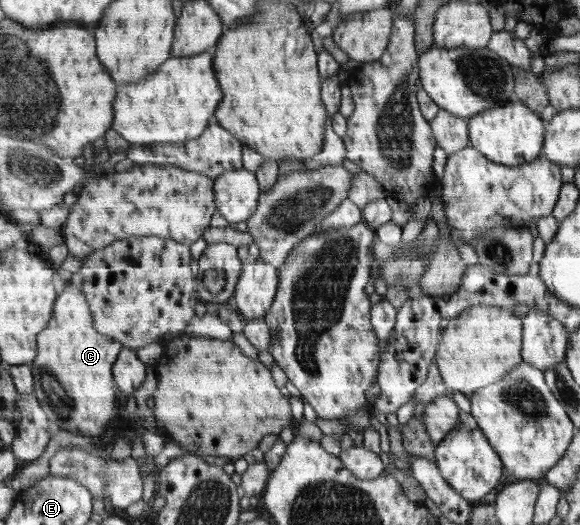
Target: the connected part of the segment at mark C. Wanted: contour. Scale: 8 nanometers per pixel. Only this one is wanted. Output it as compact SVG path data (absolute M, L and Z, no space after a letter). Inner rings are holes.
M73 278L60 289L54 305L54 315L46 331L38 337L40 355L34 367L50 367L50 371L34 371L35 395L52 423L58 423L70 433L84 437L106 433L118 415L118 390L113 367L123 349L122 343L104 337L94 327L94 313L82 291L82 285ZM74 399L74 401L60 401Z

